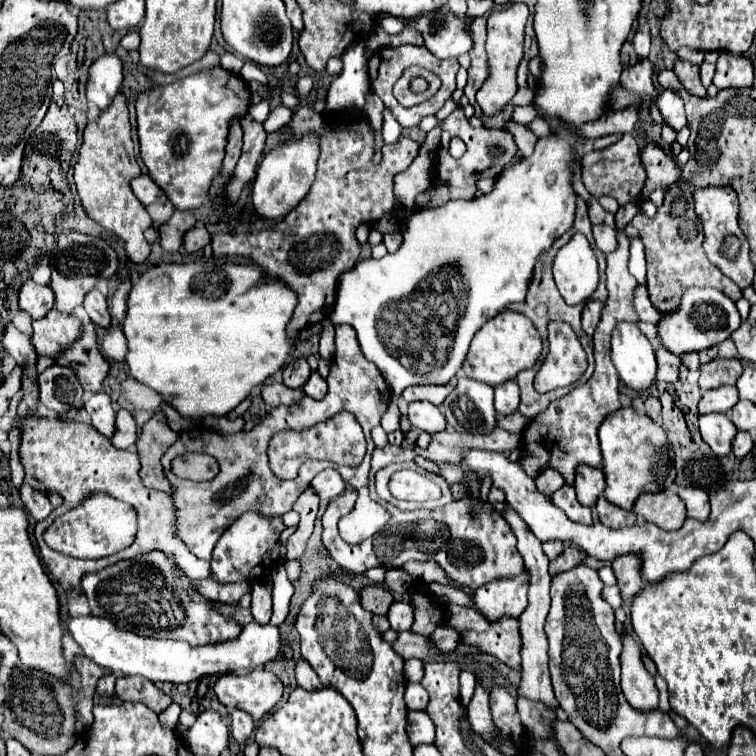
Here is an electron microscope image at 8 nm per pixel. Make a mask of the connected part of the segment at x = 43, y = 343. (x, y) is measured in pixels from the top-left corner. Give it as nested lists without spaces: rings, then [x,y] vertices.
[[[49,310],[41,322],[33,322],[33,348],[39,356],[55,358],[81,334],[81,320],[75,314],[61,314],[59,310]]]

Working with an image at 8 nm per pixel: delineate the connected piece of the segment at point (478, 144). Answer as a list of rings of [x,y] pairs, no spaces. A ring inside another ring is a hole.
[[[455,108],[455,112],[443,122],[443,134],[441,134],[441,144],[439,144],[439,150],[437,150],[437,164],[435,164],[435,180],[437,182],[443,182],[447,180],[449,184],[447,186],[439,186],[439,188],[427,188],[425,192],[429,194],[429,202],[427,204],[417,204],[415,210],[427,210],[427,208],[437,208],[437,206],[443,206],[445,202],[449,200],[455,200],[455,198],[461,198],[461,200],[469,200],[469,198],[475,198],[477,194],[477,180],[479,176],[473,176],[473,174],[491,174],[497,176],[505,166],[513,164],[513,158],[517,154],[517,146],[515,146],[515,140],[513,140],[513,134],[509,132],[501,132],[501,130],[487,130],[487,128],[471,128],[471,124],[467,122],[465,114],[461,108]],[[453,136],[459,136],[465,144],[467,144],[467,152],[455,160],[449,156],[447,148],[449,148],[449,140]],[[489,146],[505,146],[505,154],[501,158],[491,158],[487,154]]]

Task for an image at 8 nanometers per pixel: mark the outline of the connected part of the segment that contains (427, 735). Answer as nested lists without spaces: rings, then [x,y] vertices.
[[[409,712],[407,714],[407,734],[411,746],[431,744],[435,738],[435,726],[425,712]]]

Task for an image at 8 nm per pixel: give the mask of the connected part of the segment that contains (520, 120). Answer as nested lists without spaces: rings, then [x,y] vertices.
[[[517,106],[515,112],[513,112],[513,120],[521,126],[529,126],[535,118],[539,118],[539,112],[533,110],[533,106]]]

